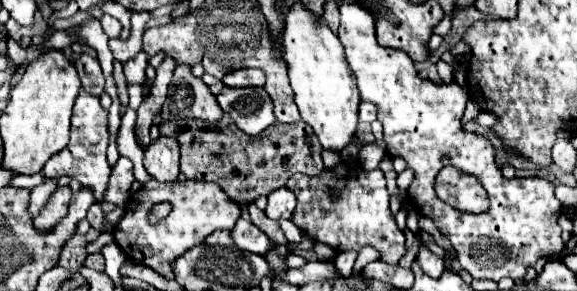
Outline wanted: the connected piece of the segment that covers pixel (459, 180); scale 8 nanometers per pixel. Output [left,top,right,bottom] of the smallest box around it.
[435,166,487,214]

